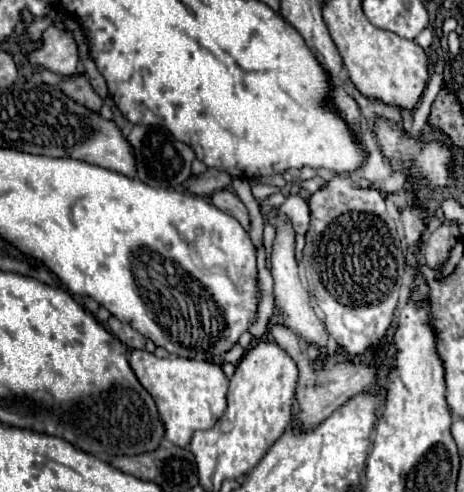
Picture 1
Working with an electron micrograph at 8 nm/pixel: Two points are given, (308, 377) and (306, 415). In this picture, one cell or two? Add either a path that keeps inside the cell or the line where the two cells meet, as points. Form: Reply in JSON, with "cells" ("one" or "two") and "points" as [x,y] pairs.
{"cells":"one","points":[[301,388],[307,415]]}

